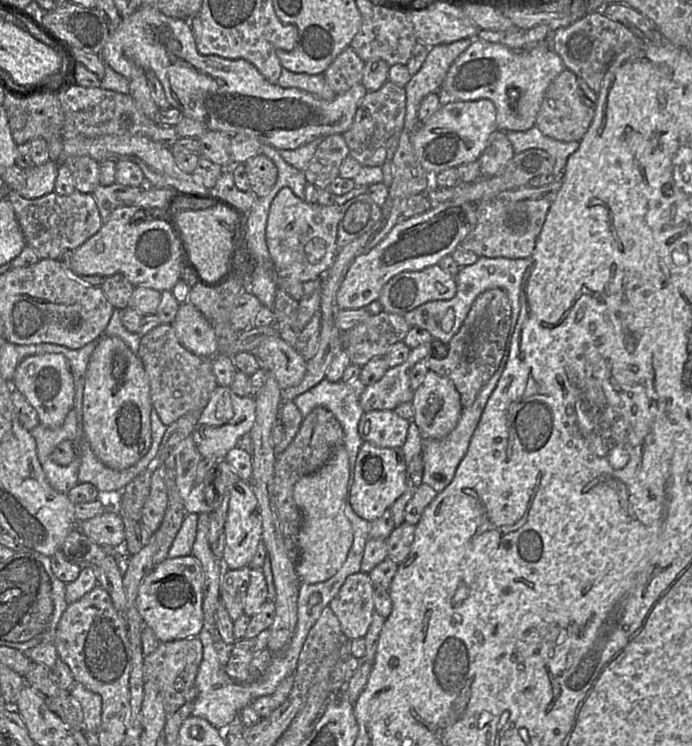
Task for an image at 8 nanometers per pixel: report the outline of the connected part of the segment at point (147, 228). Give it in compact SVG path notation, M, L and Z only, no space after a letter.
M135 205L116 208L99 231L71 252L68 266L79 276L102 277L123 275L134 287L147 287L157 291L172 290L180 280L186 253L176 228L164 219L134 218Z

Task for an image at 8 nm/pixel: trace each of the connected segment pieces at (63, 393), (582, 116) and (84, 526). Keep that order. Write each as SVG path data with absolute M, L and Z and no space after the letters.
M59 353L24 358L16 368L11 387L18 389L36 410L40 424L49 428L62 426L74 405L74 381L66 358Z
M565 68L548 86L535 126L540 131L561 142L580 141L589 129L594 117L594 108L586 106L578 91L578 76Z
M106 510L99 516L78 522L77 529L98 545L124 546L124 525L121 517L114 511Z

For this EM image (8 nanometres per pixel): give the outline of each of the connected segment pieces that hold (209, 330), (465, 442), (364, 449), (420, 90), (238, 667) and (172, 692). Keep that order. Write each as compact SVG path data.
M180 303L175 319L170 324L180 343L192 353L205 357L218 354L214 330L193 304Z
M504 355L499 368L483 386L480 392L477 394L472 405L466 408L462 408L461 417L455 429L446 437L441 439L422 439L421 455L423 460L423 475L422 483L432 487L436 492L443 491L454 478L456 469L465 456L471 437L478 425L482 412L486 406L486 403L495 389L497 382L505 368L507 356Z
M364 441L356 457L354 481L349 496L355 514L372 522L389 511L391 505L405 490L406 469L401 448L377 447Z
M461 39L449 44L436 45L429 53L420 70L404 86L406 91L406 115L397 149L404 133L414 131L419 125L418 108L425 96L438 92L453 61L471 44L471 39Z
M266 629L254 638L237 640L234 643L224 665L225 672L233 680L239 683L252 681L249 664L259 651L267 649L269 634L269 629Z
M192 637L182 640L160 642L153 653L144 656L144 681L151 681L158 686L163 700L163 707L168 717L185 703L185 695L194 686L202 660L202 653L203 647L200 639L198 637Z

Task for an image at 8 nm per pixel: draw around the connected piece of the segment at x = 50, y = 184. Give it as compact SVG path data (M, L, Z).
M48 161L41 166L24 169L26 181L22 188L16 192L24 198L38 198L53 192L54 183L58 172L58 164Z

